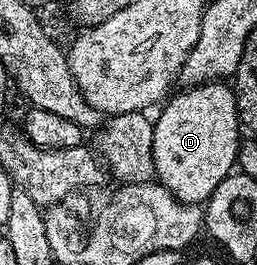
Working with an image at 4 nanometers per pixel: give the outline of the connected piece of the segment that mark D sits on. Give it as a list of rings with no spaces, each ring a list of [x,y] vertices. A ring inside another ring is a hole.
[[[212,82],[197,84],[179,91],[183,92],[177,93],[175,97],[172,95],[159,108],[159,116],[153,122],[155,180],[163,184],[176,200],[203,206],[213,194],[213,190],[217,190],[217,186],[221,186],[223,179],[231,175],[239,159],[241,121],[239,112],[235,109],[235,90],[230,83]]]

